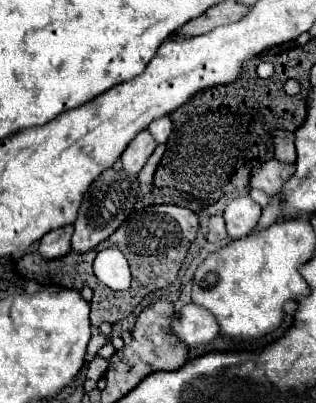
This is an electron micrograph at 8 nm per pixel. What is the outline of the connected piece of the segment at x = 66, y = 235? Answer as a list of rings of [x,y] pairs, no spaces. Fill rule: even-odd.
[[[65,226],[65,228],[57,228],[49,234],[45,234],[41,238],[39,244],[39,254],[43,258],[61,258],[71,250],[71,234],[73,234],[73,226]]]

